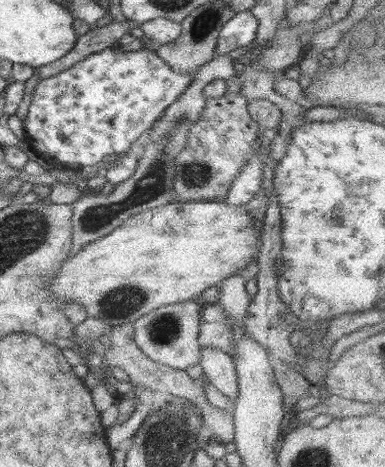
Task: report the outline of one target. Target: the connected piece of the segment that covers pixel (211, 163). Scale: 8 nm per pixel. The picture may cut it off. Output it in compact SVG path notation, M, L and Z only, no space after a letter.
M225 93L219 98L206 99L199 119L187 133L187 144L175 161L174 196L180 202L225 202L245 160L253 155L256 135L260 129L251 118L245 96Z

